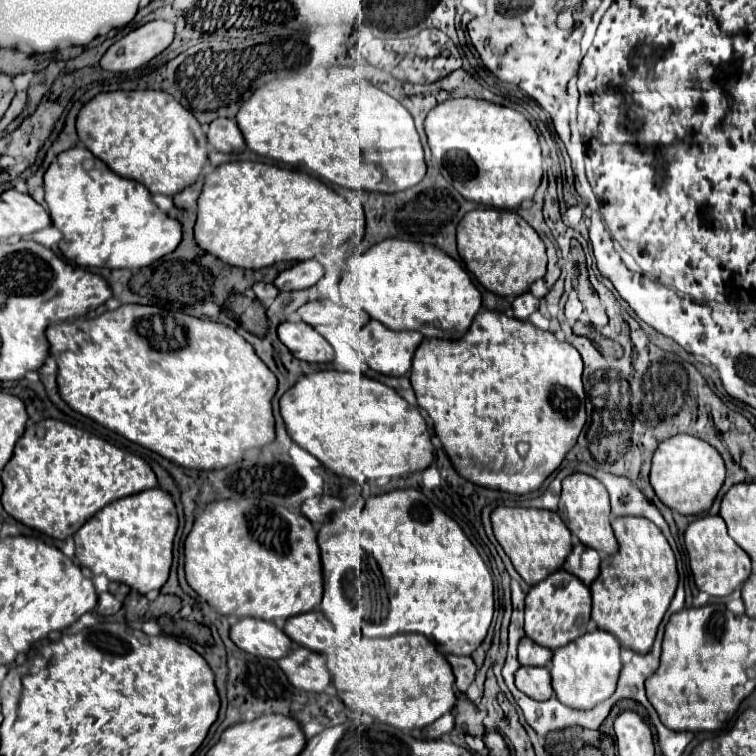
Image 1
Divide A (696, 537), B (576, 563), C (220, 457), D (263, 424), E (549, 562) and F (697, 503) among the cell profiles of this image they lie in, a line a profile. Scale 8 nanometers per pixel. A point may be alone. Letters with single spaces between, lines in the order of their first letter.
A
B
C D
E
F

